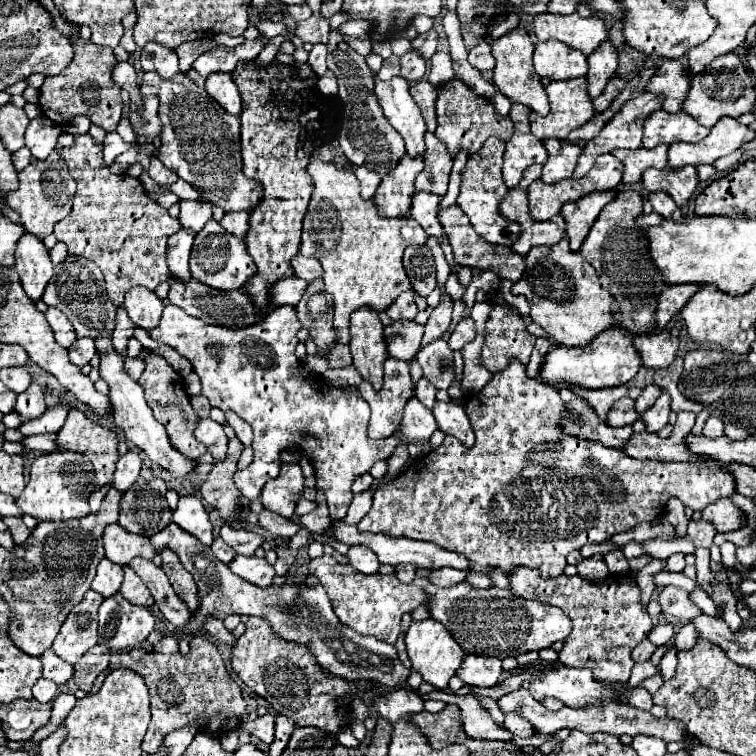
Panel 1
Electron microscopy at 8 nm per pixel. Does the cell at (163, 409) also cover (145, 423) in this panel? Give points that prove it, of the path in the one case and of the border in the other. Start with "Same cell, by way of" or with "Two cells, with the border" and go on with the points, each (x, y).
Two cells, with the border (138, 381), (144, 390), (145, 400), (153, 411), (157, 422), (165, 426), (171, 444), (187, 458), (190, 458), (192, 461), (198, 461)

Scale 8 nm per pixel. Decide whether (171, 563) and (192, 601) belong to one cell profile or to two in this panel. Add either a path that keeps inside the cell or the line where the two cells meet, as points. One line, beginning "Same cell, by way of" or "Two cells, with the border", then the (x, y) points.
Same cell, by way of (182, 582)

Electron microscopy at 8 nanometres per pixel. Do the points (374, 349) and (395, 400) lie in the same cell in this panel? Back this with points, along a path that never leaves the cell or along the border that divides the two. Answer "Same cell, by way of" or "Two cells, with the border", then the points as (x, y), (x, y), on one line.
Two cells, with the border (363, 380), (370, 382), (376, 391), (381, 390), (382, 383), (384, 383), (384, 363), (386, 362), (386, 359), (390, 357)

